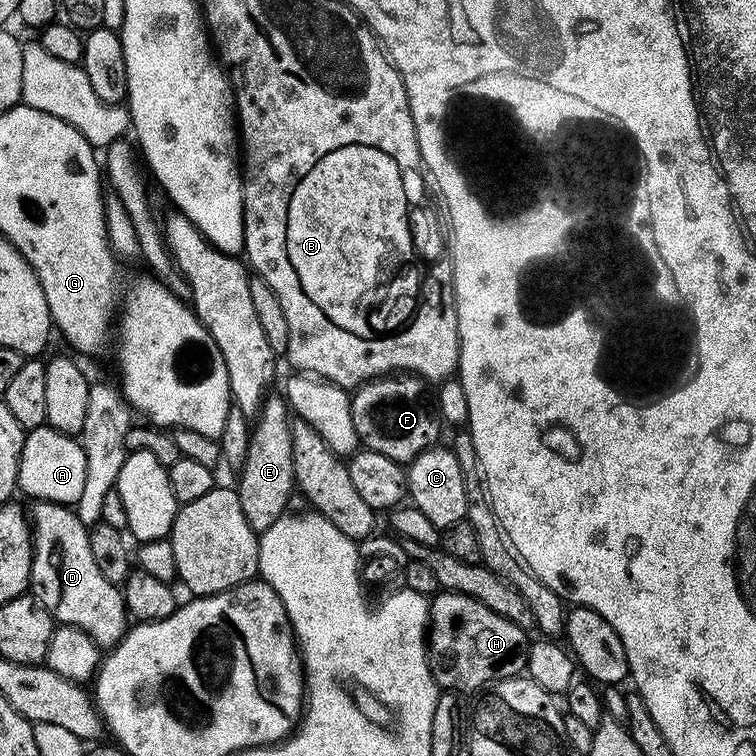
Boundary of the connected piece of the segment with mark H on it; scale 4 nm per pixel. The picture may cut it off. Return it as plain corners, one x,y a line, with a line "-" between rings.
441,591
431,597
426,629
428,665
441,689
457,694
479,693
494,680
518,676
528,662
529,633
514,622
494,614
482,602
457,592

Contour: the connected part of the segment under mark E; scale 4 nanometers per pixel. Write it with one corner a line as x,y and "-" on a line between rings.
281,395
271,396
263,401
255,419
249,437
247,458
240,470
242,478
236,484
242,512
257,534
269,529
285,515
290,494
295,489
289,430
290,410

